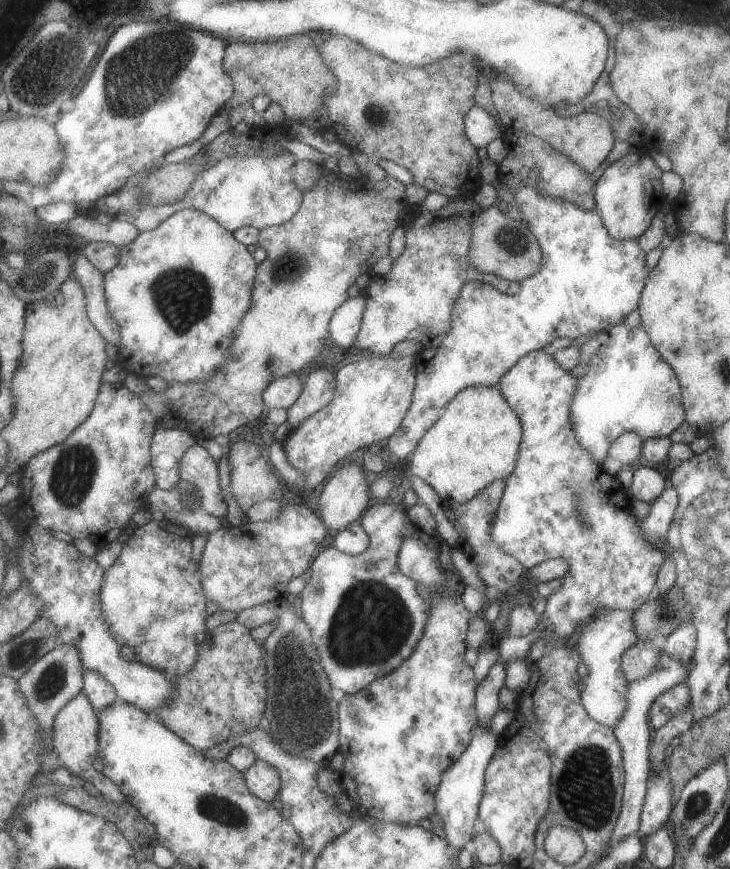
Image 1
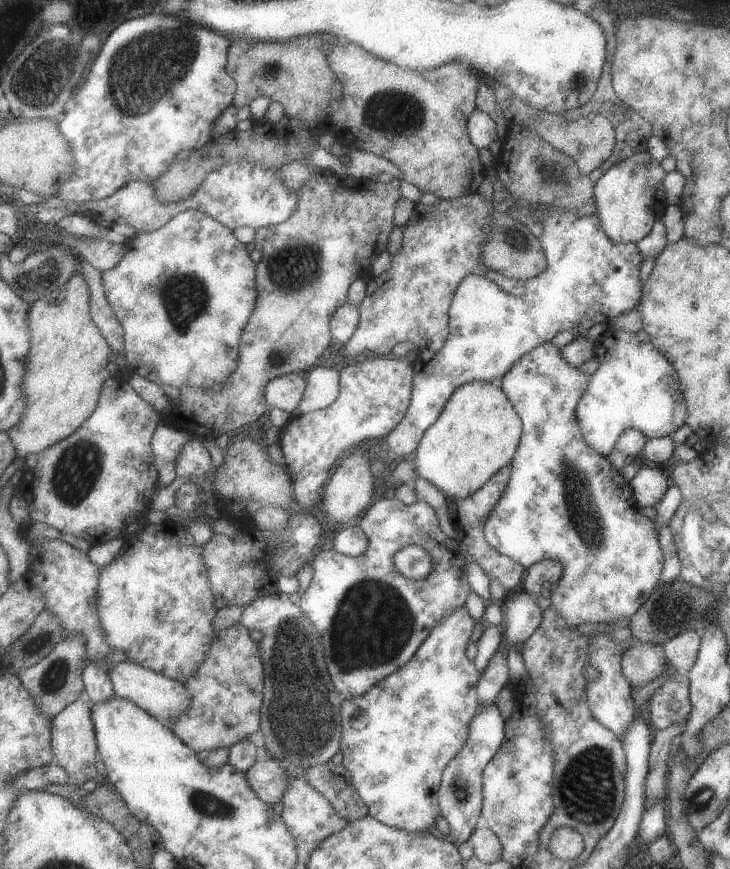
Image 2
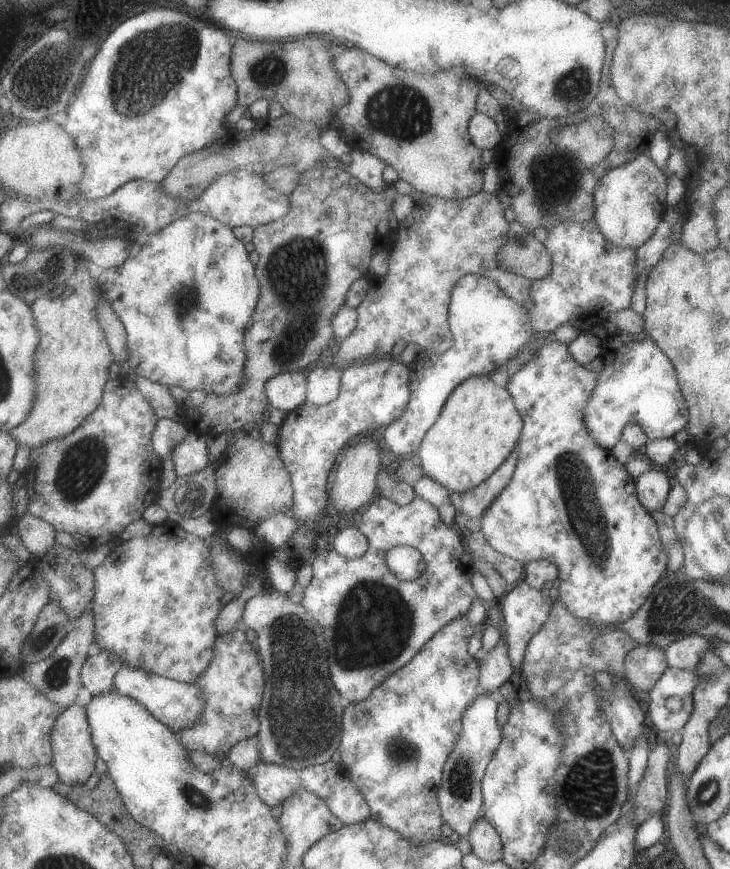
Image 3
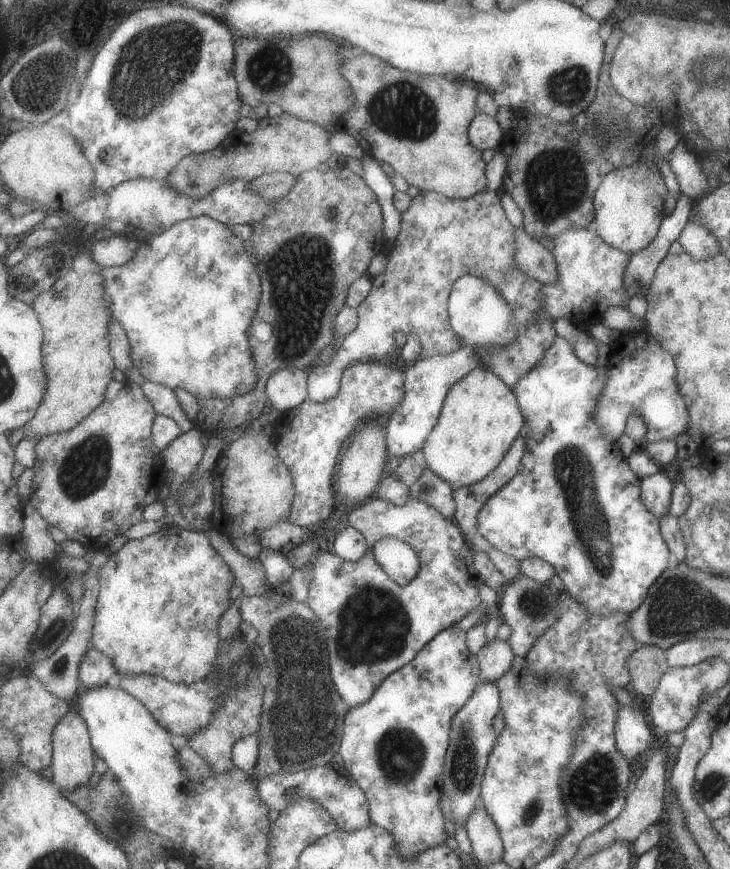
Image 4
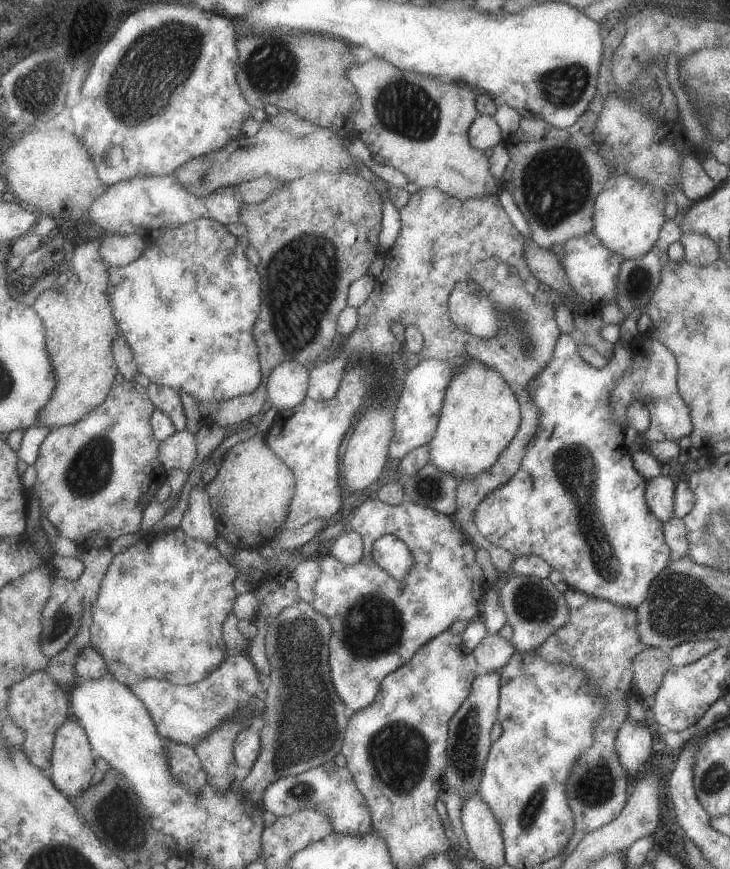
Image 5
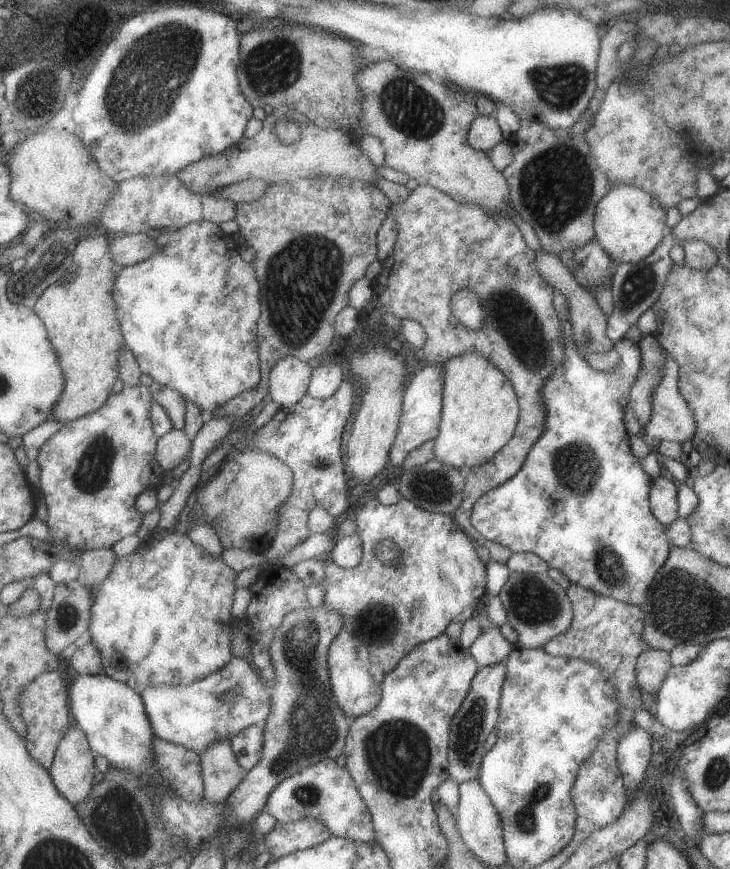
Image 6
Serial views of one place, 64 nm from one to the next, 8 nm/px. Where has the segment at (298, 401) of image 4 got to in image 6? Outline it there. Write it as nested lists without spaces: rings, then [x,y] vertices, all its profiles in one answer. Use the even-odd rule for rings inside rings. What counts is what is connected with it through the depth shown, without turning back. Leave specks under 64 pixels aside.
[[[295,356],[283,358],[271,374],[271,400],[279,408],[291,408],[309,394],[315,368]]]

